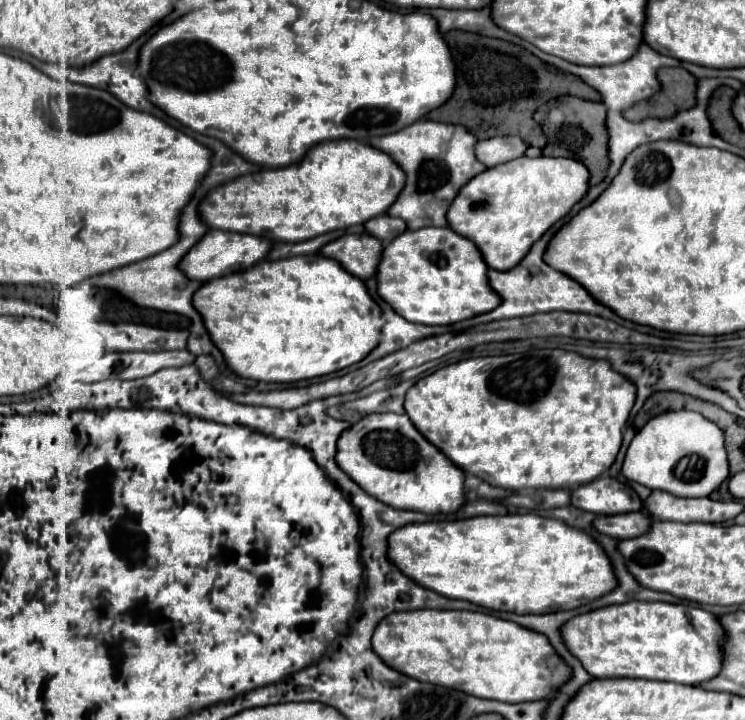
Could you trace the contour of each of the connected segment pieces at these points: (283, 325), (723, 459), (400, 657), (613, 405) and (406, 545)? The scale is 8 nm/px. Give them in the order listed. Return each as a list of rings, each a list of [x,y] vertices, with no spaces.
[[[321,254],[261,260],[249,268],[249,272],[213,278],[197,290],[193,306],[203,316],[205,328],[215,346],[223,352],[227,366],[243,378],[263,382],[299,382],[357,364],[379,344],[383,324],[381,308],[369,296],[363,280],[345,272],[337,260],[329,260]]]
[[[689,410],[663,412],[663,414],[653,416],[635,434],[635,438],[631,440],[631,444],[627,448],[621,474],[627,480],[639,482],[651,490],[665,490],[665,492],[670,492],[673,496],[681,496],[681,498],[709,496],[729,476],[729,462],[727,462],[727,452],[725,452],[723,442],[725,442],[725,438],[723,438],[721,428],[717,424],[713,424],[711,420],[705,420],[705,416],[701,416],[699,412],[689,412]]]
[[[471,610],[393,612],[381,620],[371,642],[385,664],[415,680],[511,704],[545,700],[573,674],[545,636]]]
[[[529,350],[525,354],[509,354],[509,356],[485,356],[485,358],[469,358],[445,368],[439,368],[437,372],[421,378],[413,388],[409,388],[405,398],[405,412],[415,424],[415,428],[431,442],[435,444],[445,456],[459,466],[463,472],[471,472],[477,478],[485,480],[491,486],[499,486],[505,490],[559,490],[559,488],[575,488],[581,484],[589,484],[591,480],[599,478],[603,472],[611,468],[615,462],[615,456],[621,446],[623,428],[627,424],[629,412],[635,404],[635,388],[629,384],[629,380],[623,380],[621,372],[613,372],[613,366],[607,360],[595,360],[585,358],[577,352],[567,350]]]
[[[537,514],[477,516],[453,522],[409,524],[389,536],[389,560],[393,560],[405,576],[445,598],[461,598],[483,608],[515,614],[573,610],[609,594],[617,586],[613,562],[599,542],[595,542],[587,532],[571,528],[561,520],[541,518]]]

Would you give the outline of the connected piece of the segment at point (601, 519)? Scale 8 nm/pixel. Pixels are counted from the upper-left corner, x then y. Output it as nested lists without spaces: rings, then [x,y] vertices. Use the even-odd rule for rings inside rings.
[[[629,512],[617,516],[597,516],[593,522],[595,530],[617,540],[643,536],[651,528],[651,516],[647,512]]]

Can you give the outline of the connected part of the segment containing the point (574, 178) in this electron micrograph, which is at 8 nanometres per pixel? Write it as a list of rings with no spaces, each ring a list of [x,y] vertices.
[[[517,158],[513,162],[505,162],[493,168],[487,168],[479,176],[475,176],[469,184],[465,184],[459,192],[459,196],[453,200],[453,206],[449,208],[449,226],[469,238],[471,242],[481,248],[481,254],[485,256],[485,262],[489,268],[497,270],[509,270],[513,264],[521,262],[521,256],[529,252],[529,248],[567,212],[589,192],[589,170],[573,160],[573,158]]]

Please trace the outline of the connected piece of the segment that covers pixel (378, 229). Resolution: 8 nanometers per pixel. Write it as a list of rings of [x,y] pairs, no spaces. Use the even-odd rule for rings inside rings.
[[[389,214],[385,216],[377,216],[377,220],[369,220],[369,224],[365,224],[367,232],[375,238],[379,238],[381,242],[391,242],[393,238],[397,238],[401,232],[407,230],[403,220],[397,220]]]

